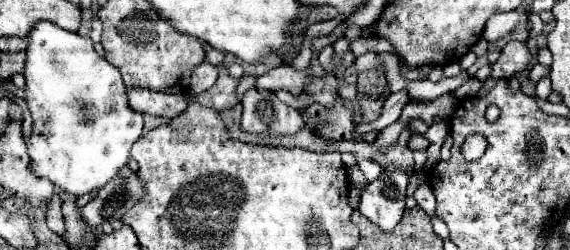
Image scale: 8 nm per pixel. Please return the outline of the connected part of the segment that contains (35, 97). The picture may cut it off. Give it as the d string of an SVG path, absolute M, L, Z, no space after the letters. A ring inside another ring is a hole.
M38 22L28 38L24 92L32 114L32 136L28 140L28 154L34 162L32 172L48 178L58 192L76 196L96 194L104 184L118 176L120 166L128 164L130 148L142 134L142 114L128 106L126 86L120 72L98 56L90 38L82 38L52 22Z

